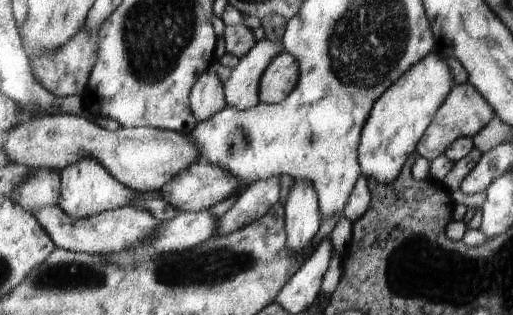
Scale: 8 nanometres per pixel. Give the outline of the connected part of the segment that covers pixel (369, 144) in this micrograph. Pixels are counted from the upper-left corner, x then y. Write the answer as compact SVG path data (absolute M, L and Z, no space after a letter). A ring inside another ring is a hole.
M440 52L427 54L380 98L380 102L375 102L376 110L371 110L372 122L368 122L368 130L364 130L364 146L359 146L360 162L364 162L363 173L368 182L374 180L387 185L395 180L454 86L453 72L445 56Z

